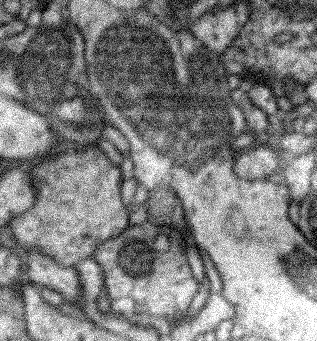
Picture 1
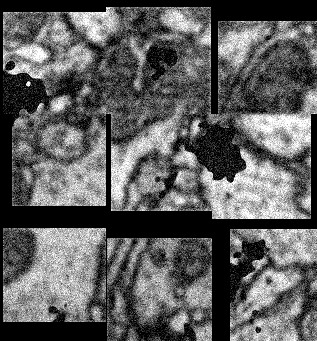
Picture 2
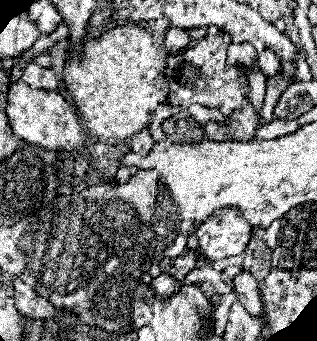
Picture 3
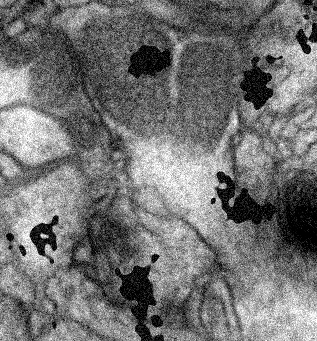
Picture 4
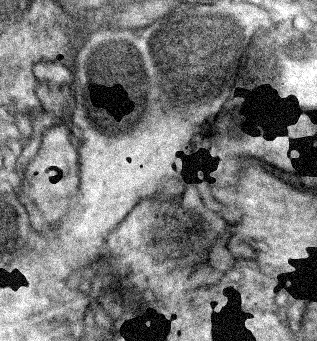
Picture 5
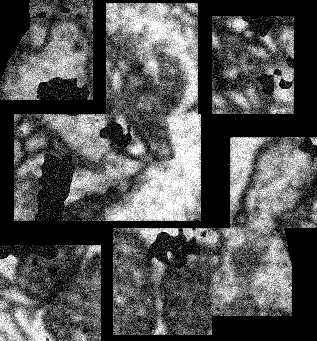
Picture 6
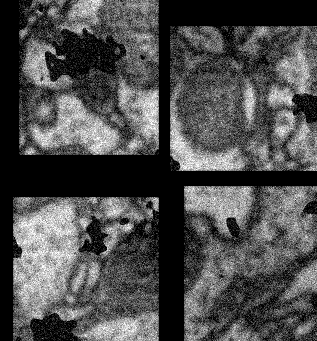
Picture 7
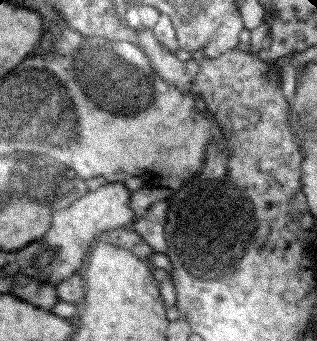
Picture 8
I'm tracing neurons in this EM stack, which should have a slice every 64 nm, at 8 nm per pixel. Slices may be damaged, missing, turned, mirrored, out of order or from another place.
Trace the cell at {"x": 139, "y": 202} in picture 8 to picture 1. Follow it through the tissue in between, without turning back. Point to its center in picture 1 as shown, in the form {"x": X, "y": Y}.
{"x": 45, "y": 63}

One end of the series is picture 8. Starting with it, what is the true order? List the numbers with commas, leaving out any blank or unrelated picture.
8, 7, 6, 5, 4, 3, 2, 1

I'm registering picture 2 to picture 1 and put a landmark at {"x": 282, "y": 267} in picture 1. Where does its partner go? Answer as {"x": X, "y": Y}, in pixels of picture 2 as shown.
{"x": 36, "y": 245}

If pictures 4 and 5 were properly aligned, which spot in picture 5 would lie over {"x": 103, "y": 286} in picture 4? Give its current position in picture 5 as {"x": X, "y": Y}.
{"x": 219, "y": 274}

